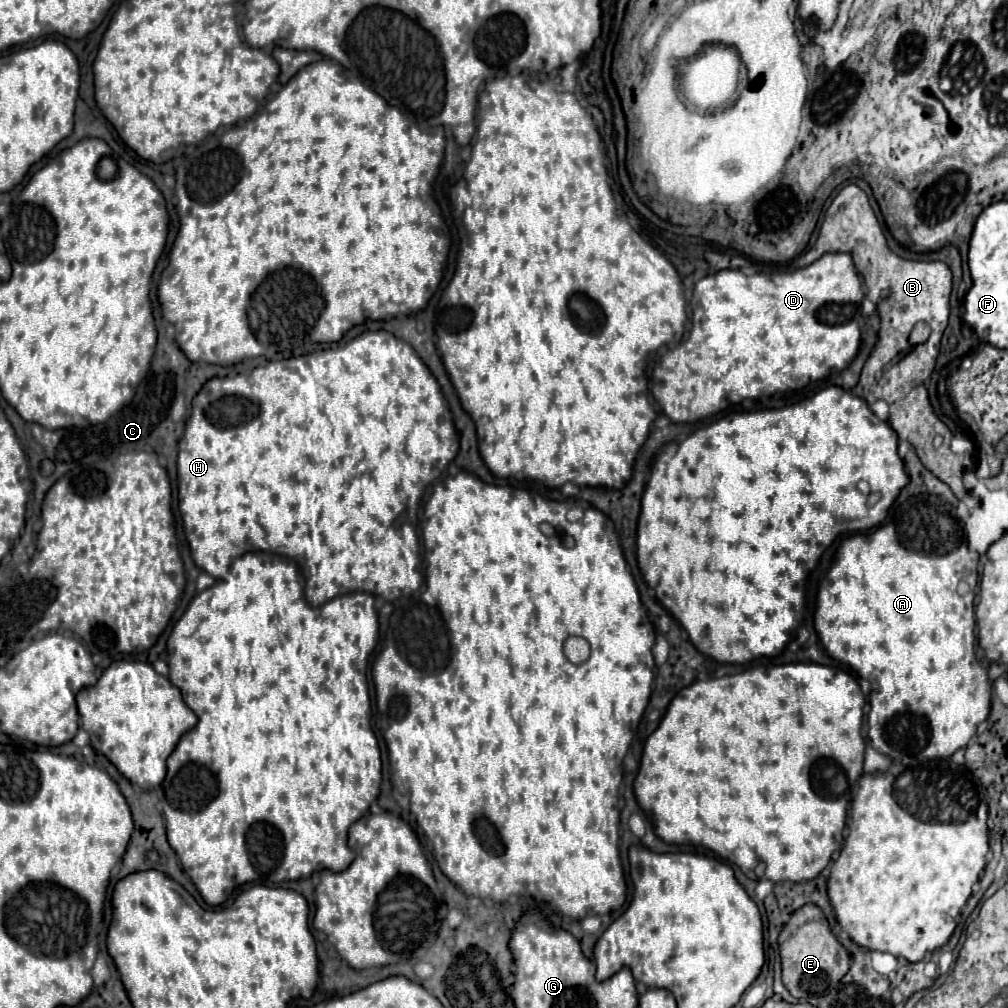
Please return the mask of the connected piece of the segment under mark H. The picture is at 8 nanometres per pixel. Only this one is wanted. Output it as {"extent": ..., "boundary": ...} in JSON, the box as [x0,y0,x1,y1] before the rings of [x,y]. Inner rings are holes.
{"extent":[178,330,460,608],"boundary":[[[365,330],[360,336],[332,343],[327,349],[315,350],[308,356],[280,361],[258,357],[231,367],[235,369],[228,376],[212,378],[196,394],[192,400],[192,416],[186,422],[184,436],[178,444],[178,500],[194,562],[216,580],[222,580],[222,576],[230,572],[230,560],[242,556],[242,552],[264,550],[288,556],[298,562],[306,576],[306,600],[312,608],[320,608],[332,598],[350,592],[368,592],[384,596],[390,602],[402,596],[412,596],[422,586],[420,542],[416,532],[420,500],[460,450],[460,432],[454,426],[448,402],[418,352],[390,332]]]}

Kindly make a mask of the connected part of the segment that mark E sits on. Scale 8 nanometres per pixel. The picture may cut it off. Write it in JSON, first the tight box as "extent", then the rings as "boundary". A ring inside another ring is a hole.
{"extent":[778,904,852,1000],"boundary":[[[806,904],[792,914],[790,922],[780,932],[778,944],[782,956],[782,982],[798,1000],[824,996],[830,988],[838,986],[838,982],[850,970],[852,958],[848,950],[836,940],[828,926],[828,920],[816,904]]]}

